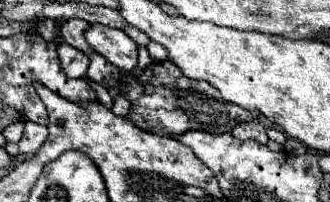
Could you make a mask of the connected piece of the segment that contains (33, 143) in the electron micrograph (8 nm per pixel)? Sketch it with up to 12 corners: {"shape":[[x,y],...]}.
{"shape":[[26,123],[18,143],[20,153],[36,153],[48,129],[38,123]]}

